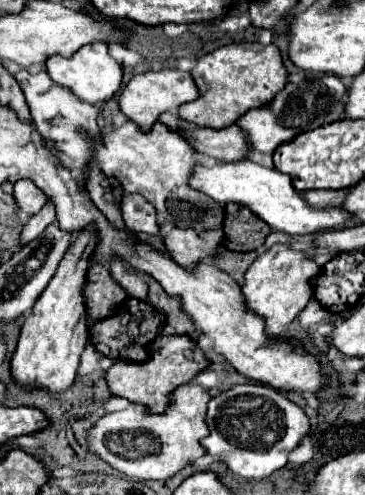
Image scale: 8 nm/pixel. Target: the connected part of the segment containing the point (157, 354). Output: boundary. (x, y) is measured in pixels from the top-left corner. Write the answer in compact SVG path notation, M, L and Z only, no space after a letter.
M164 336L156 338L150 346L150 358L146 362L116 362L106 372L106 382L112 394L122 396L130 402L138 402L150 408L150 412L158 414L166 410L166 402L170 402L170 390L176 390L182 384L188 384L192 378L196 378L198 372L206 370L212 364L212 360L206 358L202 348L196 340L190 336Z

